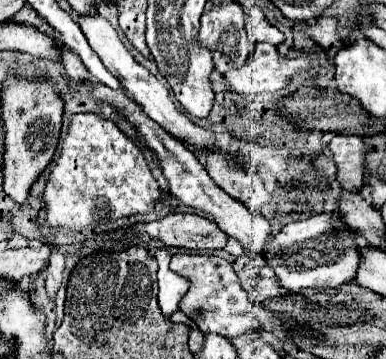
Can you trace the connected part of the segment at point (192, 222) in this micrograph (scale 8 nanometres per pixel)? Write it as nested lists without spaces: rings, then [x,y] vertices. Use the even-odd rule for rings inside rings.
[[[174,213],[154,223],[138,223],[136,231],[148,233],[166,247],[180,249],[224,249],[228,235],[220,227],[200,215]]]

